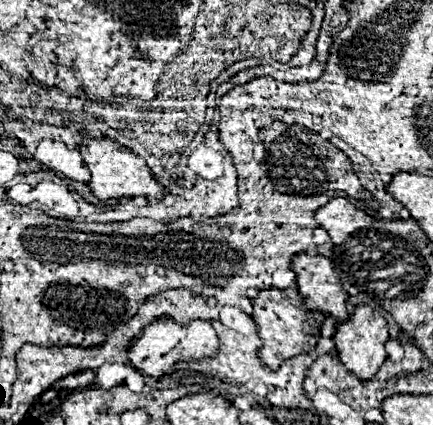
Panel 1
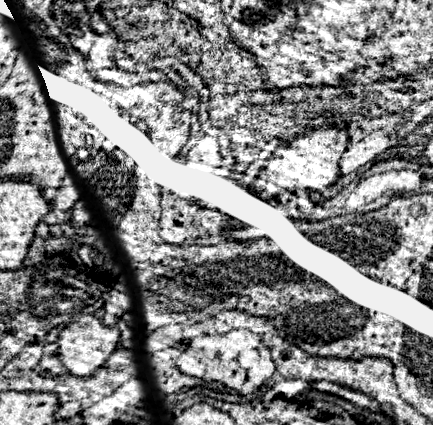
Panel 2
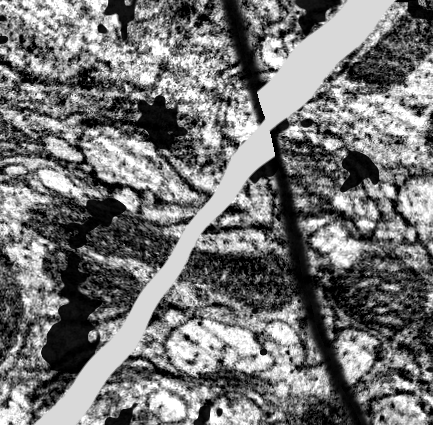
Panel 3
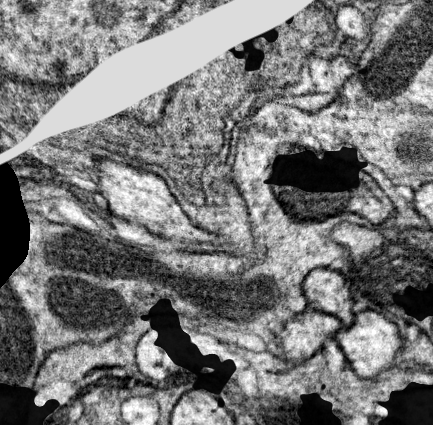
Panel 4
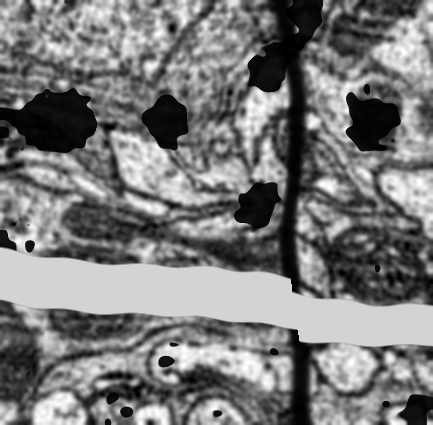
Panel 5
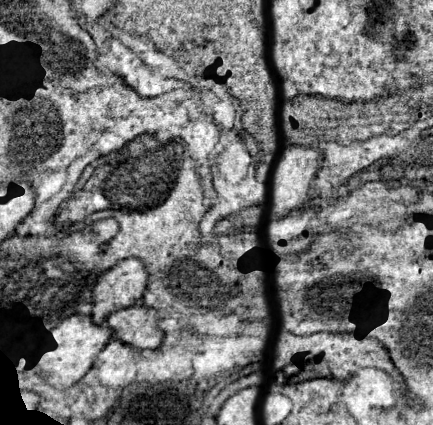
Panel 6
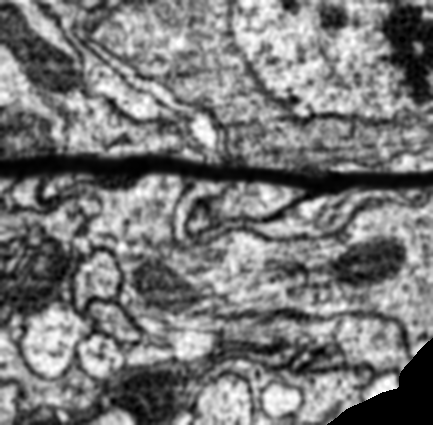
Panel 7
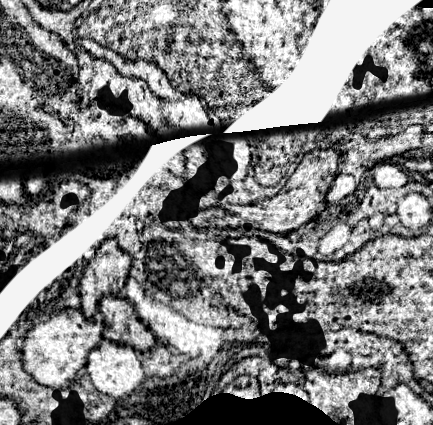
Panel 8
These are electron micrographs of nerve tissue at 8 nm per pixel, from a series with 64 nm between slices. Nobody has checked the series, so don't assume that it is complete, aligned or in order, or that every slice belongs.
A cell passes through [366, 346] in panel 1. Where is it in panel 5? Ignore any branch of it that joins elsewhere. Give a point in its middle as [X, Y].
[347, 366]

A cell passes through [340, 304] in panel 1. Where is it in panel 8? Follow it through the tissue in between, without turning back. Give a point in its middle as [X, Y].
[108, 271]

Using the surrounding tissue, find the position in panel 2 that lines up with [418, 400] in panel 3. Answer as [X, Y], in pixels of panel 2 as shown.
[0, 399]

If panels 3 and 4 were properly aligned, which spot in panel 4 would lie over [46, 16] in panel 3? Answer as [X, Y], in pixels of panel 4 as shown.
[12, 2]

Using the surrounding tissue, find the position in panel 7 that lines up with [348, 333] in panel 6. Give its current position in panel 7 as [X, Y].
[370, 312]

